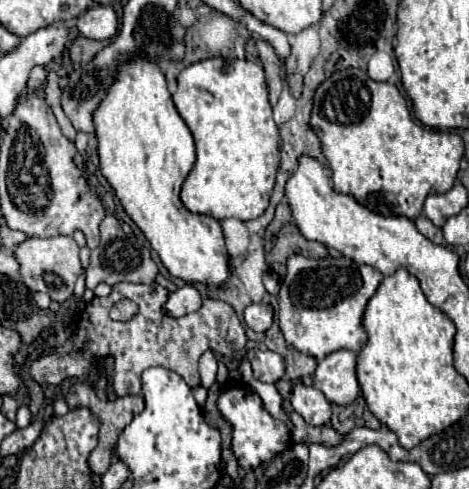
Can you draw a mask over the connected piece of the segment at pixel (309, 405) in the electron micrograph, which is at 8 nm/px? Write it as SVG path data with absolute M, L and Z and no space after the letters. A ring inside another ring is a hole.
M298 383L292 389L290 403L292 403L294 411L298 415L302 415L304 421L310 425L326 425L332 417L332 409L330 409L328 399L316 387L306 387L306 385Z

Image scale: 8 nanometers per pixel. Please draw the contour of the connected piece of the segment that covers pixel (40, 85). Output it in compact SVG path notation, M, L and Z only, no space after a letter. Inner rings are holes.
M34 67L32 69L32 73L30 73L30 79L28 79L28 89L30 91L40 91L40 89L44 89L44 85L46 85L46 75L48 75L48 71L44 69L44 67Z

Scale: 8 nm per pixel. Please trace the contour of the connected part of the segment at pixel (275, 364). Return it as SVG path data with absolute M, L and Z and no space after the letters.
M250 349L246 359L252 363L254 377L264 383L276 383L286 373L286 363L282 355L270 349Z

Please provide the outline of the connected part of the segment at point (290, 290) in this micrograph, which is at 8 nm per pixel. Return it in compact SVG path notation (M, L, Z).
M298 253L290 255L288 273L278 293L278 321L286 343L318 361L338 349L358 353L366 343L362 313L368 299L376 293L380 281L382 275L374 267L356 265L346 257L312 259Z

